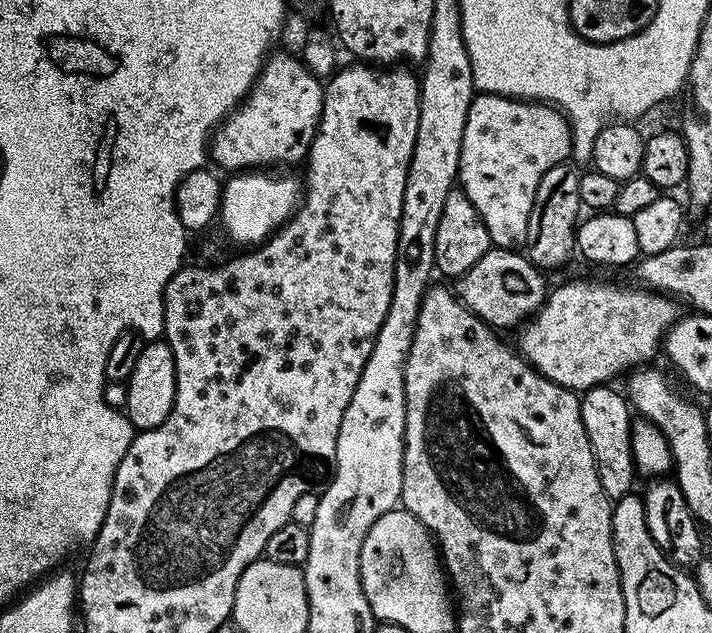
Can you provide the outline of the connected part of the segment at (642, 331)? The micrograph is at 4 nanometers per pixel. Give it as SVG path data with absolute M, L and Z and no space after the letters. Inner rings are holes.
M568 280L565 284L560 284L556 289L549 291L544 297L544 304L536 311L536 315L531 317L519 329L520 344L518 343L518 351L537 372L543 374L548 380L553 380L555 384L560 384L563 388L571 388L573 392L582 394L588 388L593 388L599 384L608 384L612 382L615 376L623 377L625 374L631 373L633 370L647 365L648 360L655 352L659 353L662 348L662 341L668 334L668 329L676 323L678 319L677 301L667 294L653 292L651 288L643 286L635 286L636 288L627 288L624 284L607 284L604 280Z

